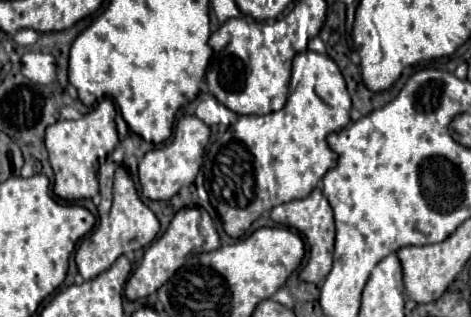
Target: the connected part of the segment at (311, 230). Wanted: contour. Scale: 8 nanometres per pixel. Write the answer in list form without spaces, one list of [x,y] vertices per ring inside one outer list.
[[[316,187],[308,197],[304,199],[296,199],[296,201],[288,201],[288,203],[282,203],[278,207],[274,207],[270,211],[270,219],[274,223],[280,223],[280,225],[286,225],[286,227],[294,227],[298,229],[306,241],[310,243],[310,259],[308,259],[308,265],[302,269],[300,273],[300,279],[304,281],[310,281],[310,283],[320,283],[326,279],[326,275],[330,273],[332,269],[332,253],[334,253],[334,215],[332,215],[332,207],[328,203],[328,199],[322,195],[322,189]]]

